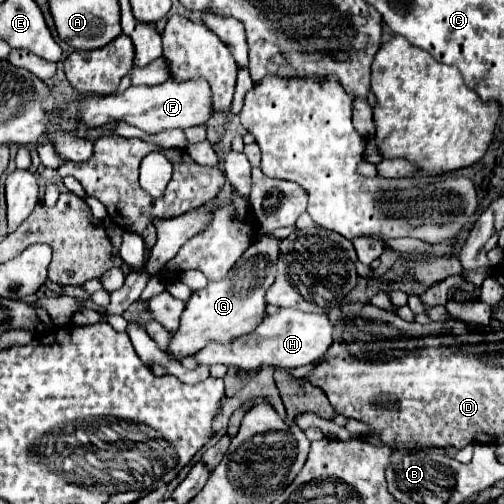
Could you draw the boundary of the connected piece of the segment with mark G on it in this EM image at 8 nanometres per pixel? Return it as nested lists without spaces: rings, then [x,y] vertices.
[[[271,234],[259,236],[259,240],[243,252],[243,256],[231,268],[225,280],[211,282],[203,290],[193,292],[183,310],[181,326],[175,332],[167,352],[173,354],[177,360],[181,360],[185,356],[191,356],[195,350],[201,350],[209,340],[231,342],[239,336],[251,334],[265,316],[267,306],[265,292],[269,290],[269,286],[275,282],[277,276],[279,244],[281,240]]]

